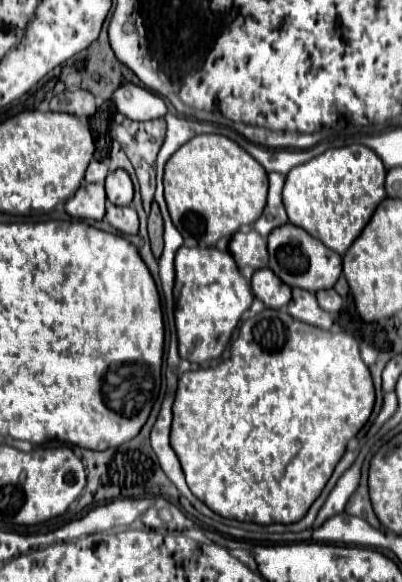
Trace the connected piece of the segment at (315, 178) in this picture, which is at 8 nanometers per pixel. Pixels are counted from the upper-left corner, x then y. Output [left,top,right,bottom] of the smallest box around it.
[283,144,385,256]

